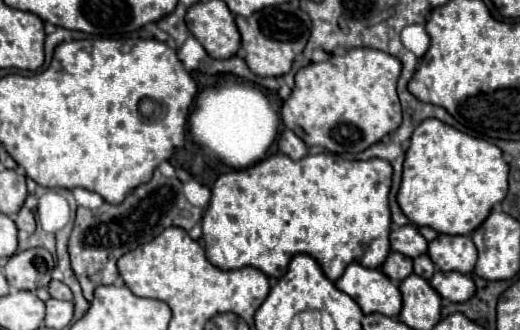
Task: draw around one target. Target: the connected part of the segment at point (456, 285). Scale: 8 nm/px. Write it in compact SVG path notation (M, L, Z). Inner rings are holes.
M436 271L434 277L430 279L430 285L436 289L436 293L440 297L444 297L448 301L456 301L456 303L468 301L476 289L470 275L462 275L456 271L450 271L450 273Z

